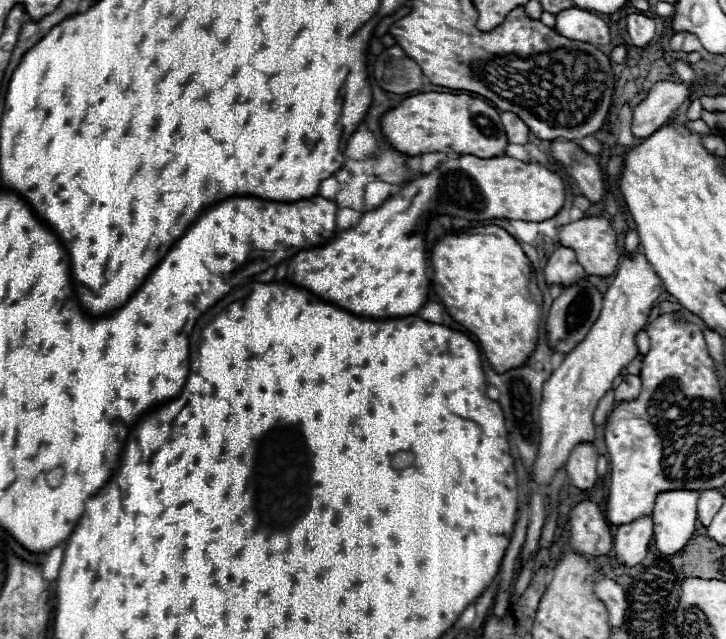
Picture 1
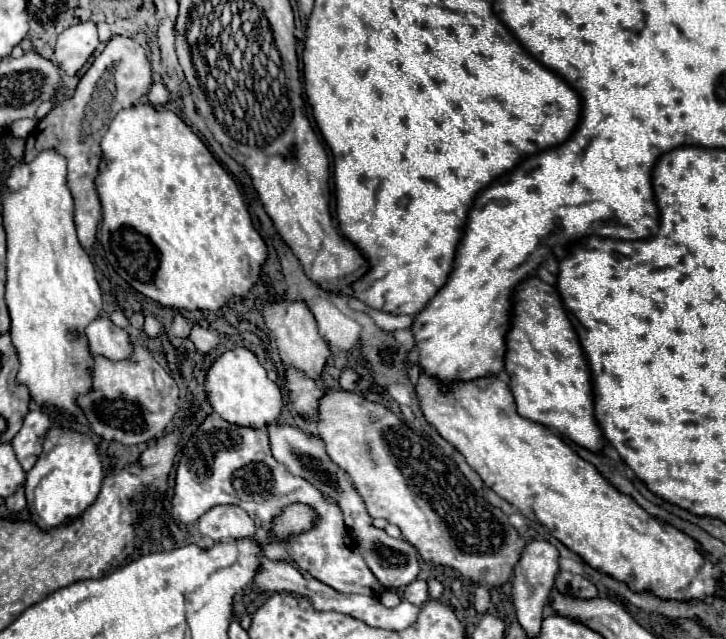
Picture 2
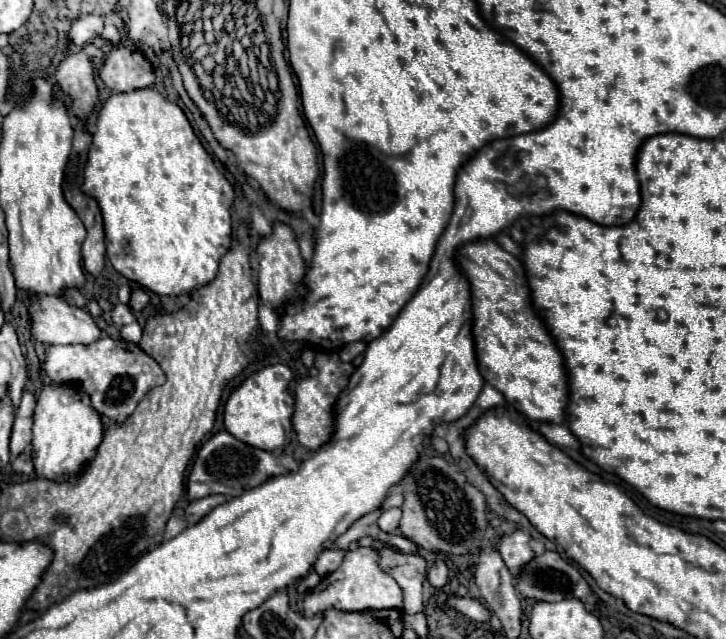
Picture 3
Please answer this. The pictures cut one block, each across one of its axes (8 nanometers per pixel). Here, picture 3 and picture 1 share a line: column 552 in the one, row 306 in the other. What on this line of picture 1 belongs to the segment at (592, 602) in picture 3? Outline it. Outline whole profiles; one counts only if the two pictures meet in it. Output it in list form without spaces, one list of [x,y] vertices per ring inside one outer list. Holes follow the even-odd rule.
[[[588,278],[564,288],[564,292],[554,300],[554,304],[548,312],[548,320],[546,320],[550,346],[554,350],[572,352],[576,348],[576,344],[580,344],[586,338],[592,324],[598,320],[600,310],[602,310],[602,292]]]

